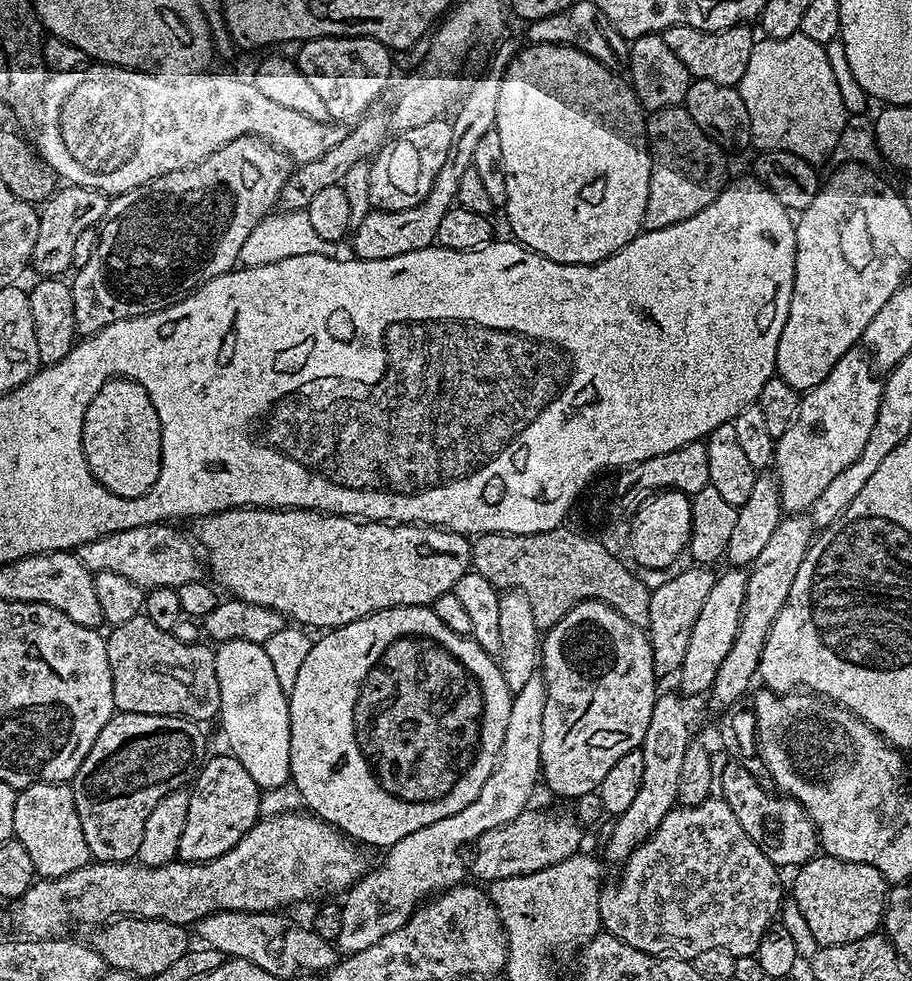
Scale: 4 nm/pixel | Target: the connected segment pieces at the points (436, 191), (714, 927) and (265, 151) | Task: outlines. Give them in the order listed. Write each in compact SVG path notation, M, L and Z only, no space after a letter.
M504 38L495 45L496 53L492 56L492 69L485 76L480 77L472 84L472 89L464 96L456 117L451 117L452 145L450 154L446 154L446 162L442 170L438 170L438 178L430 190L430 194L416 208L407 208L397 212L382 212L372 210L366 214L362 224L354 228L351 233L352 240L351 255L357 260L381 260L382 258L398 258L398 254L410 254L414 250L430 248L436 244L438 226L442 218L456 204L458 194L458 180L466 170L472 168L474 149L478 141L487 132L493 131L496 126L496 115L498 114L498 93L502 91L502 78L508 68L508 63L516 57L518 44Z
M710 798L698 806L690 806L689 808L683 806L671 808L666 814L666 818L662 818L658 830L651 832L644 843L638 845L629 854L627 860L623 861L622 868L624 868L624 873L620 876L620 885L617 888L605 887L600 893L600 923L603 931L609 932L612 936L619 936L630 946L634 946L651 956L673 956L679 960L692 961L695 956L704 953L705 950L718 950L719 948L735 957L749 955L749 945L748 948L744 945L748 936L758 938L762 935L777 919L781 910L781 873L776 865L770 862L770 858L766 858L766 854L762 854L762 850L758 850L758 846L750 838L750 834L746 834L746 830L742 830L742 822L738 822L738 818L734 818L734 810L730 810L730 806L722 798Z
M243 136L222 146L222 150L214 150L214 154L202 162L162 174L162 178L154 178L129 192L113 195L104 221L99 225L96 249L90 254L90 262L75 269L76 277L70 280L77 333L87 338L114 322L166 310L206 282L233 271L246 238L279 201L284 171L289 164L288 157L273 144L257 136Z

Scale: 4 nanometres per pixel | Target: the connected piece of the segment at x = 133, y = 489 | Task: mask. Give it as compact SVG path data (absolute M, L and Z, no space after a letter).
M110 378L94 394L90 406L86 406L86 418L82 422L82 450L90 474L108 492L118 498L142 498L158 482L162 462L162 422L158 422L156 404L150 402L150 394L137 380Z

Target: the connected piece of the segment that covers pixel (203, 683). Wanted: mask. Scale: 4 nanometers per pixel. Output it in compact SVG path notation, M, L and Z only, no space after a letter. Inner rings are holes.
M138 615L130 622L122 622L107 633L106 654L110 658L110 678L114 686L116 712L181 716L187 720L215 721L220 714L220 691L216 673L216 653L207 643L187 644L176 639L172 632L158 630L150 618Z

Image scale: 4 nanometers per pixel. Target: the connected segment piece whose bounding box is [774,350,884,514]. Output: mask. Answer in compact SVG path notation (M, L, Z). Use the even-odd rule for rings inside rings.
M853 350L838 358L838 366L818 386L801 395L795 422L776 442L774 475L780 484L780 506L785 513L807 513L822 490L862 454L884 393L881 377L876 375L871 359L863 351Z

